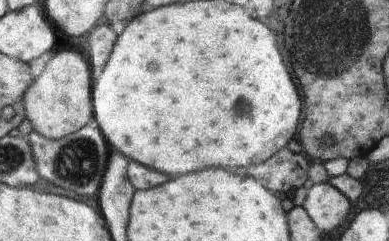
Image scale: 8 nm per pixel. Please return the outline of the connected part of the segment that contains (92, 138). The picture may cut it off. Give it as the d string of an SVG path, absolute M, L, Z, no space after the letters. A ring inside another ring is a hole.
M90 120L81 130L62 139L48 139L35 130L25 138L31 145L37 172L43 180L88 197L100 190L99 184L104 179L103 174L106 174L107 156L110 154L96 120Z

